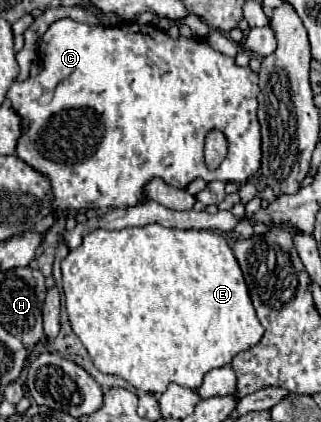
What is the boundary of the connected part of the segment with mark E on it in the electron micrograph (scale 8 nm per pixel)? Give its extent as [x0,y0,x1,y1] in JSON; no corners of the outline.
[62,224,264,396]

